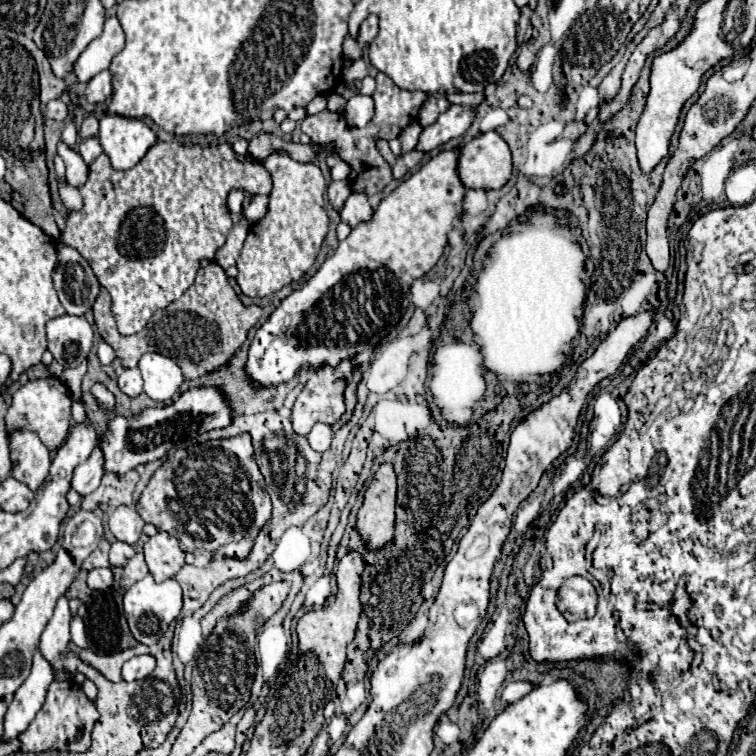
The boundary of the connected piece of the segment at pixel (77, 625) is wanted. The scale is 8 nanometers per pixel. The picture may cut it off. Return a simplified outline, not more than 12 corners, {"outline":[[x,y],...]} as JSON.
{"outline":[[72,620],[72,642],[86,648],[82,620]]}

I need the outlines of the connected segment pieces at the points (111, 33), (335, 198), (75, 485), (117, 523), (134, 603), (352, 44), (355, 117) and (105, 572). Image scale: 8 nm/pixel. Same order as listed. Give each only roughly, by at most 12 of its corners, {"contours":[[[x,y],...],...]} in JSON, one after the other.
{"contours":[[[116,16],[74,64],[76,80],[88,84],[124,48]],[[348,180],[330,182],[328,200],[340,210],[352,194]],[[98,448],[74,470],[72,490],[94,492],[104,476]],[[118,506],[108,528],[116,540],[134,544],[144,520],[134,506]],[[148,574],[124,594],[130,632],[146,646],[182,610],[174,578]],[[348,34],[342,52],[346,60],[362,56],[362,46]],[[354,94],[344,108],[346,122],[358,128],[374,116],[372,96]],[[110,568],[88,572],[92,590],[108,590],[112,586]]]}

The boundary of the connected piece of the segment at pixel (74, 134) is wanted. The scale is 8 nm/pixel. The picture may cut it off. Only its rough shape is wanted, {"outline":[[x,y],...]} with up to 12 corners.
{"outline":[[74,120],[66,124],[62,132],[64,140],[70,148],[76,146],[78,130]]}

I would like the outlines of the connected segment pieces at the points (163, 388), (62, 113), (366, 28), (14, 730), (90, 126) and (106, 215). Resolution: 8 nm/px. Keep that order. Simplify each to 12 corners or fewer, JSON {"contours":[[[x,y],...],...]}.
{"contours":[[[158,352],[138,366],[144,392],[168,402],[184,380],[178,364]],[[50,100],[44,106],[44,116],[66,120],[68,106],[62,100]],[[368,16],[362,24],[357,40],[368,45],[379,30],[379,19]],[[40,650],[6,712],[2,740],[16,738],[42,708],[52,664]],[[88,116],[80,126],[80,138],[98,134],[98,118]],[[158,142],[104,154],[58,242],[110,292],[120,334],[192,286],[262,162]]]}

